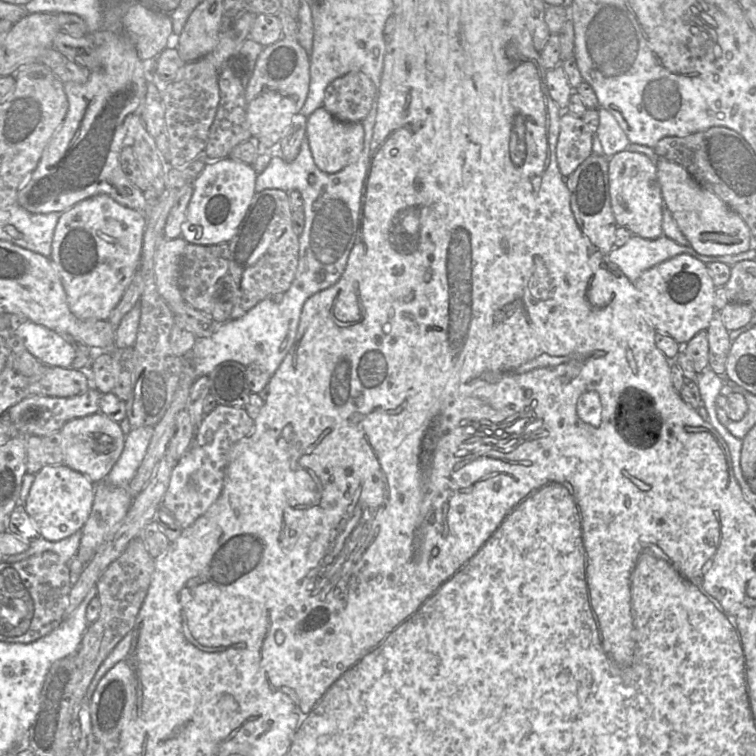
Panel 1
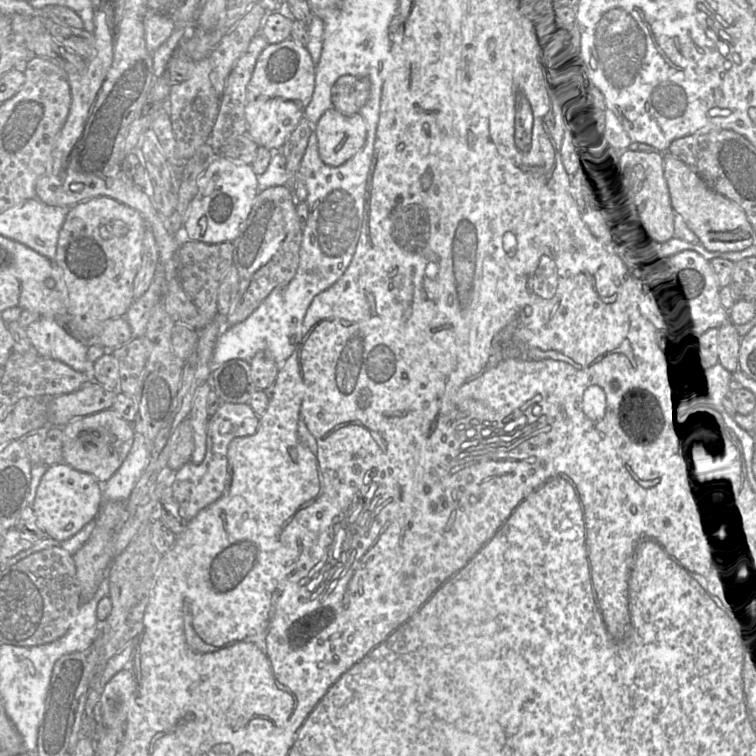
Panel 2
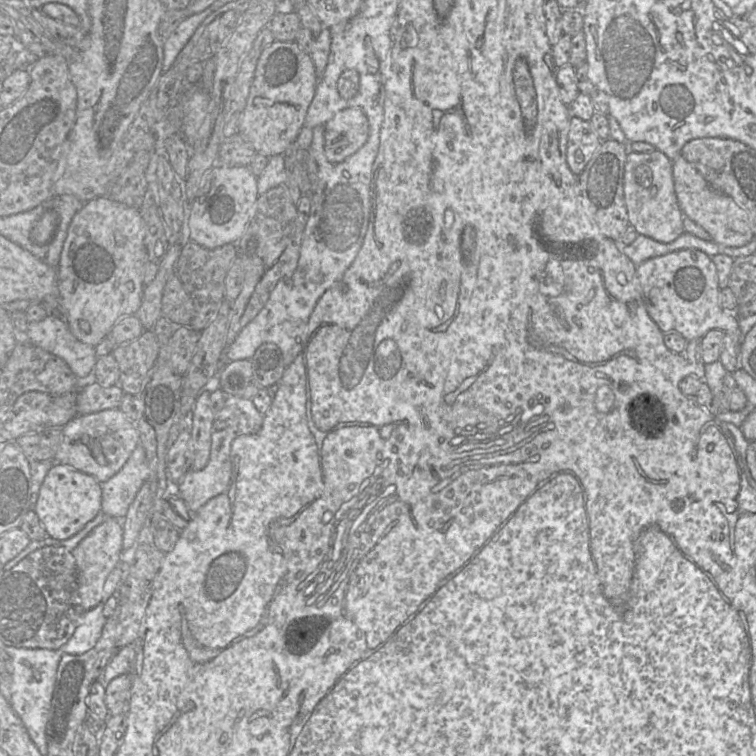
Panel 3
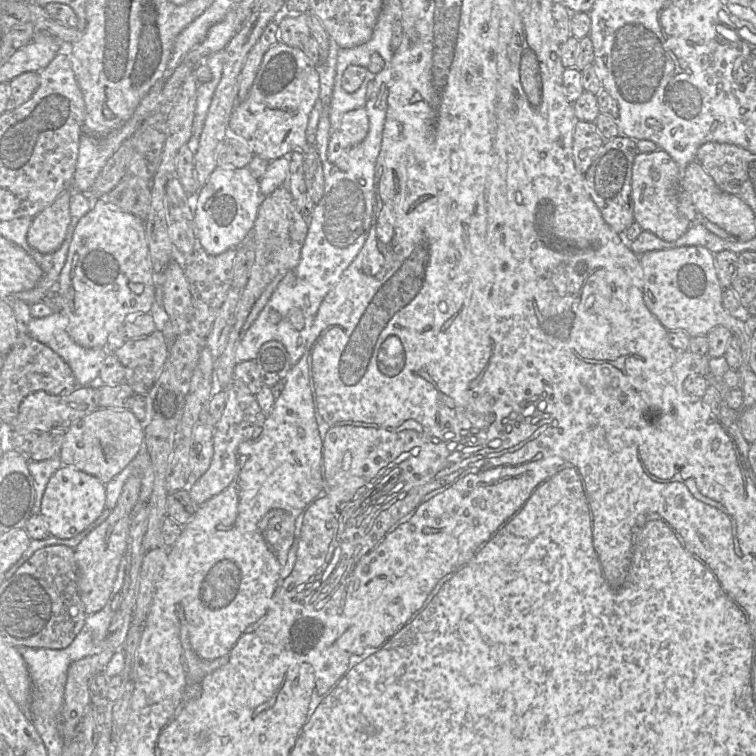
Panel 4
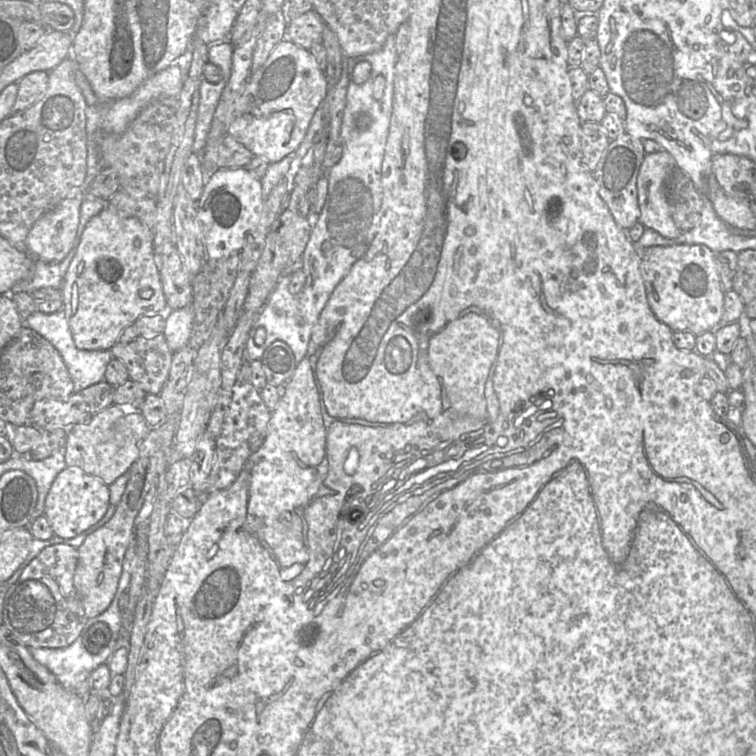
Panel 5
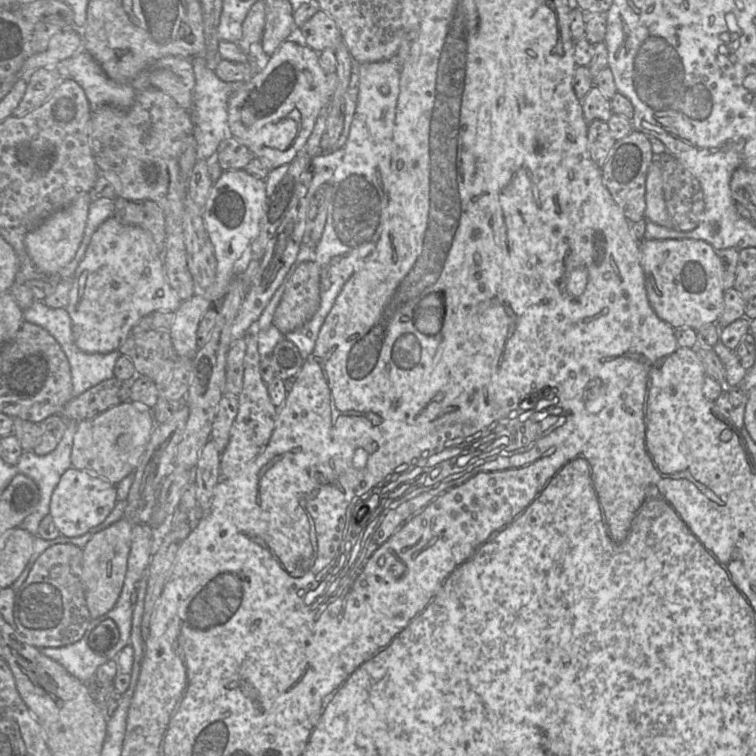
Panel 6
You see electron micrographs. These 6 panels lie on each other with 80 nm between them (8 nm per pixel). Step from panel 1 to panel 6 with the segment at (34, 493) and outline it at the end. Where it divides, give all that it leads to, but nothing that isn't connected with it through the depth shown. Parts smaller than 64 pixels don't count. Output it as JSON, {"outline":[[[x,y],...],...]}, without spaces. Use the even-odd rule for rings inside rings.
{"outline":[[[70,467],[63,473],[52,493],[49,515],[60,535],[78,537],[101,524],[116,502],[116,485],[94,473]]]}

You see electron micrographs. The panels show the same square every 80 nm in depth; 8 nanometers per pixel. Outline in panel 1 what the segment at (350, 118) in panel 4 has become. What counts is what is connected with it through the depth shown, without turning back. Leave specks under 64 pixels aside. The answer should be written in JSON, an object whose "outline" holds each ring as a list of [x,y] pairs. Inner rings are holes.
{"outline":[[[320,107],[307,118],[306,139],[317,167],[325,173],[336,173],[359,157],[364,145],[364,127],[362,122],[340,122]]]}

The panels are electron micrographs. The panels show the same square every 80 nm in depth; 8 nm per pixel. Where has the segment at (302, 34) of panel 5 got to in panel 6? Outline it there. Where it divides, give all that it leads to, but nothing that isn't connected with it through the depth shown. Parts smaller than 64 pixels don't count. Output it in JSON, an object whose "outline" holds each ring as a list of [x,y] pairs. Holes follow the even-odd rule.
{"outline":[[[319,10],[306,23],[300,26],[306,45],[316,52],[335,49],[343,42],[336,22],[324,11]]]}

